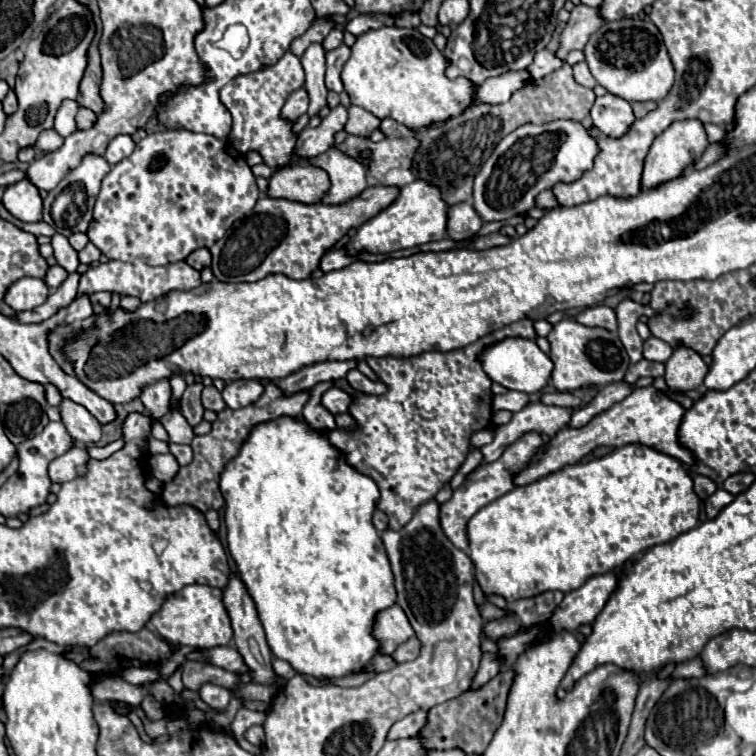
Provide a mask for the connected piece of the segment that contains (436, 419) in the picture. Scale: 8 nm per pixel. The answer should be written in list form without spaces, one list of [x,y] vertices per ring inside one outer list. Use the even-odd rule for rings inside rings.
[[[531,319],[515,321],[503,329],[497,329],[475,343],[455,349],[449,353],[441,351],[427,351],[423,355],[411,357],[411,359],[367,359],[367,365],[375,371],[381,383],[387,385],[387,393],[383,395],[367,395],[361,391],[355,391],[347,379],[337,379],[335,387],[343,389],[351,397],[349,415],[355,419],[355,429],[327,429],[329,443],[339,449],[343,459],[359,473],[371,477],[379,487],[379,501],[377,509],[381,509],[389,517],[389,529],[403,529],[409,519],[413,517],[415,509],[427,501],[431,501],[439,489],[443,489],[445,483],[451,481],[451,477],[459,471],[463,465],[467,453],[469,453],[469,439],[475,431],[489,427],[491,423],[491,379],[485,375],[479,353],[487,349],[489,345],[503,341],[507,337],[523,337],[523,339],[535,339],[537,333],[533,329]]]

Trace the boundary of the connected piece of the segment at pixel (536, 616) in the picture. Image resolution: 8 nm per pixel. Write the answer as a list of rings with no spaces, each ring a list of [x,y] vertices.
[[[547,591],[537,597],[519,599],[519,601],[507,602],[498,595],[485,595],[486,600],[501,609],[513,611],[523,627],[531,627],[537,623],[543,623],[551,617],[551,611],[561,603],[564,593],[561,591]]]

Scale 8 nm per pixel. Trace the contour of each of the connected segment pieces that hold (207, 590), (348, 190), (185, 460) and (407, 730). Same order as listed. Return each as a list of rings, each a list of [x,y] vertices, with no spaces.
[[[187,585],[179,593],[167,597],[163,607],[151,617],[151,625],[163,639],[175,645],[189,645],[195,649],[227,645],[233,639],[231,621],[223,605],[223,591],[209,585]]]
[[[335,147],[327,149],[323,155],[319,155],[315,159],[309,159],[309,163],[315,163],[329,173],[331,189],[321,199],[323,203],[341,205],[341,203],[357,197],[367,187],[365,167],[359,161],[343,155]]]
[[[171,443],[169,447],[171,447],[171,455],[177,459],[179,465],[189,465],[191,463],[193,451],[191,451],[189,445],[175,445],[175,443]]]
[[[415,711],[415,713],[403,717],[401,721],[397,721],[397,723],[389,729],[389,733],[387,733],[387,741],[417,735],[419,727],[423,727],[423,723],[425,723],[425,717],[427,717],[427,711]]]

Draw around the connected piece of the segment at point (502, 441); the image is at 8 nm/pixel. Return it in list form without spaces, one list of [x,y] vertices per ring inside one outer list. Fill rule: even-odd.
[[[533,403],[525,409],[513,413],[511,421],[507,425],[497,427],[493,443],[481,447],[483,451],[483,463],[491,463],[501,457],[501,453],[515,443],[519,437],[523,437],[529,431],[539,433],[541,437],[553,437],[559,429],[563,429],[571,421],[573,409],[571,407],[555,407],[555,405],[543,405]]]

